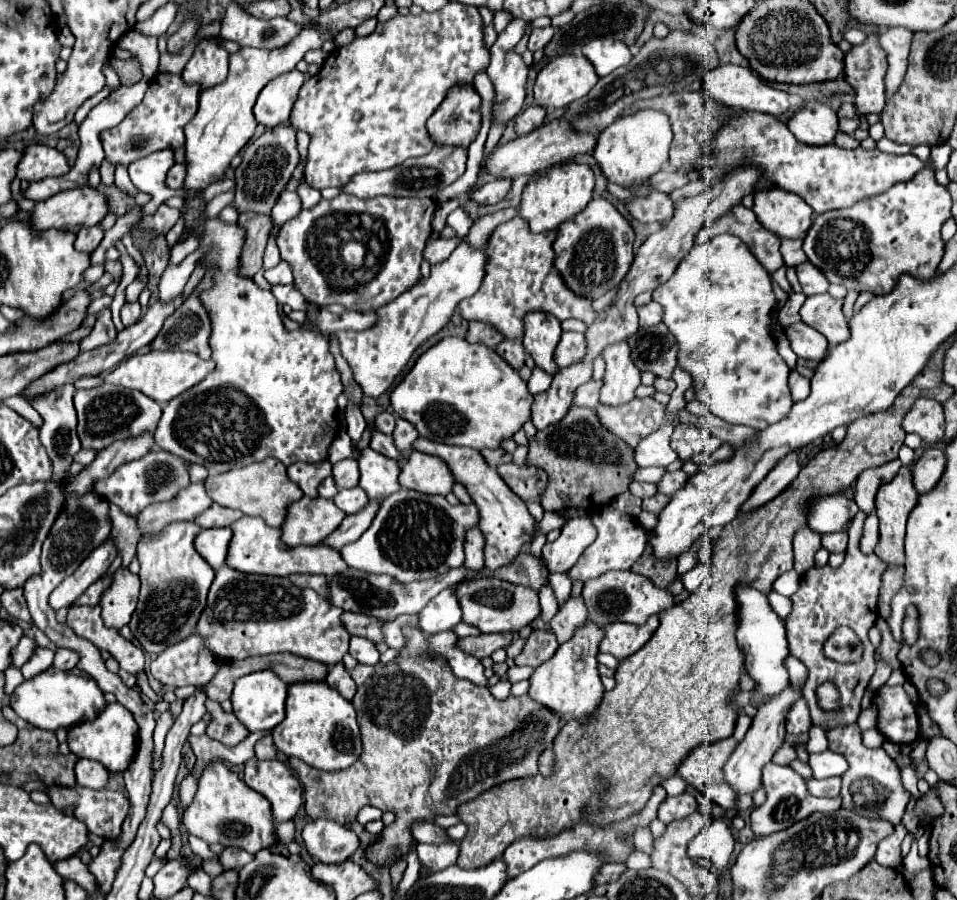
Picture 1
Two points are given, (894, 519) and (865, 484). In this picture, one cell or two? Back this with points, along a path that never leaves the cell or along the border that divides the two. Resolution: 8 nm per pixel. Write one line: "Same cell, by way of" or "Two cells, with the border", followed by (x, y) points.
Two cells, with the border (875, 512), (875, 498), (877, 492), (879, 491), (879, 488), (884, 483), (890, 482), (898, 474), (898, 471), (902, 466)

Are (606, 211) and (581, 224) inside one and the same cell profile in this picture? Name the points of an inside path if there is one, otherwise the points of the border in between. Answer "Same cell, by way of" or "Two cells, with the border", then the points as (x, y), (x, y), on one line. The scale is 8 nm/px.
Same cell, by way of (593, 221)

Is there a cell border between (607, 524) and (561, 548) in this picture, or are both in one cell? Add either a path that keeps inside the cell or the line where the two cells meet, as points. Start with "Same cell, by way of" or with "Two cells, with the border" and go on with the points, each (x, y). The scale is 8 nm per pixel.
Two cells, with the border (567, 572), (574, 567), (582, 553), (598, 536), (597, 527), (592, 523), (591, 516)

